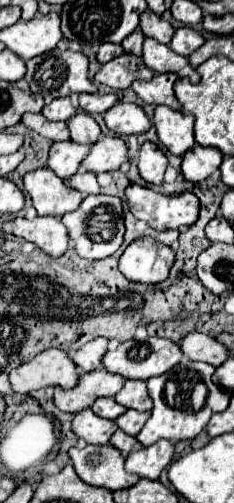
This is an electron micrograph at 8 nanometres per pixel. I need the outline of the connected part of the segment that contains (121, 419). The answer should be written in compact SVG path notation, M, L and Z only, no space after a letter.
M126 410L122 416L118 416L114 422L116 426L126 432L128 436L136 436L142 430L142 424L146 422L146 416L150 412L134 412L134 410Z

